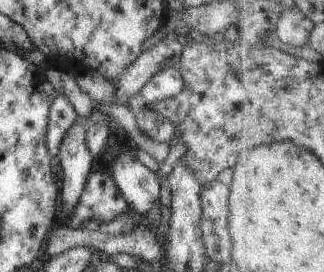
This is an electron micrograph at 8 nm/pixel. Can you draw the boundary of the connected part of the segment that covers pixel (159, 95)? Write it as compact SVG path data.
M167 68L157 72L140 89L145 104L149 105L180 94L184 88L183 76L176 68Z

